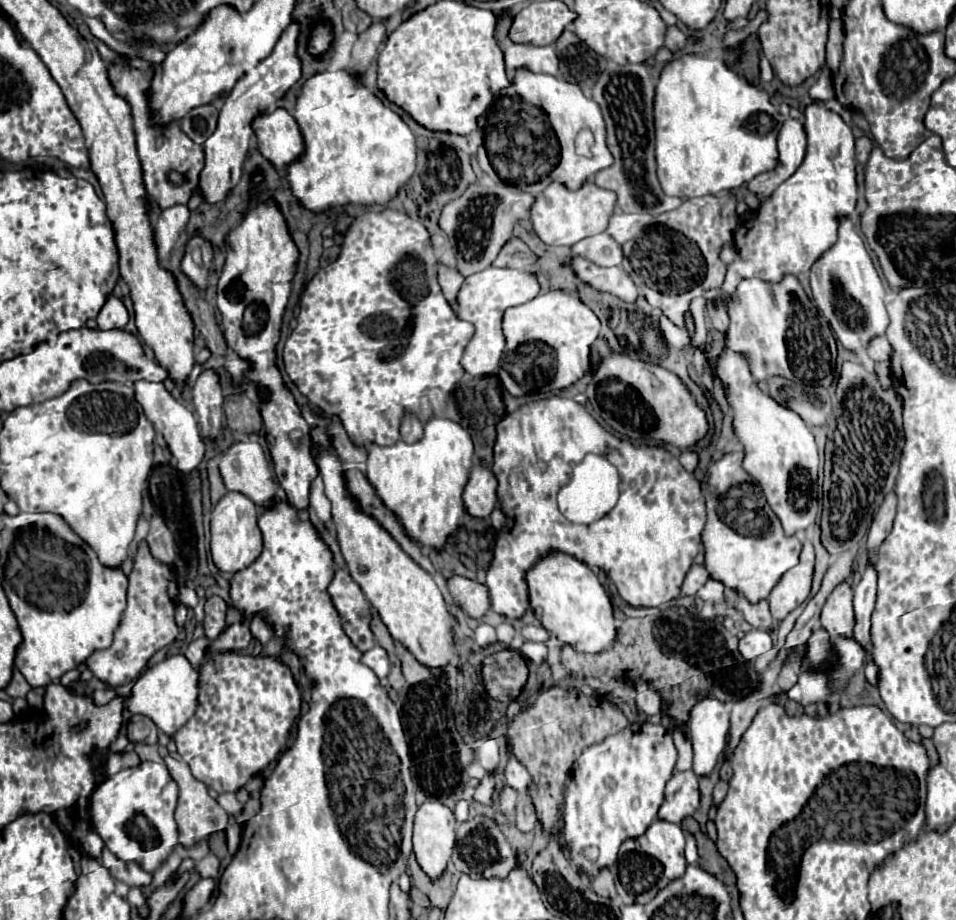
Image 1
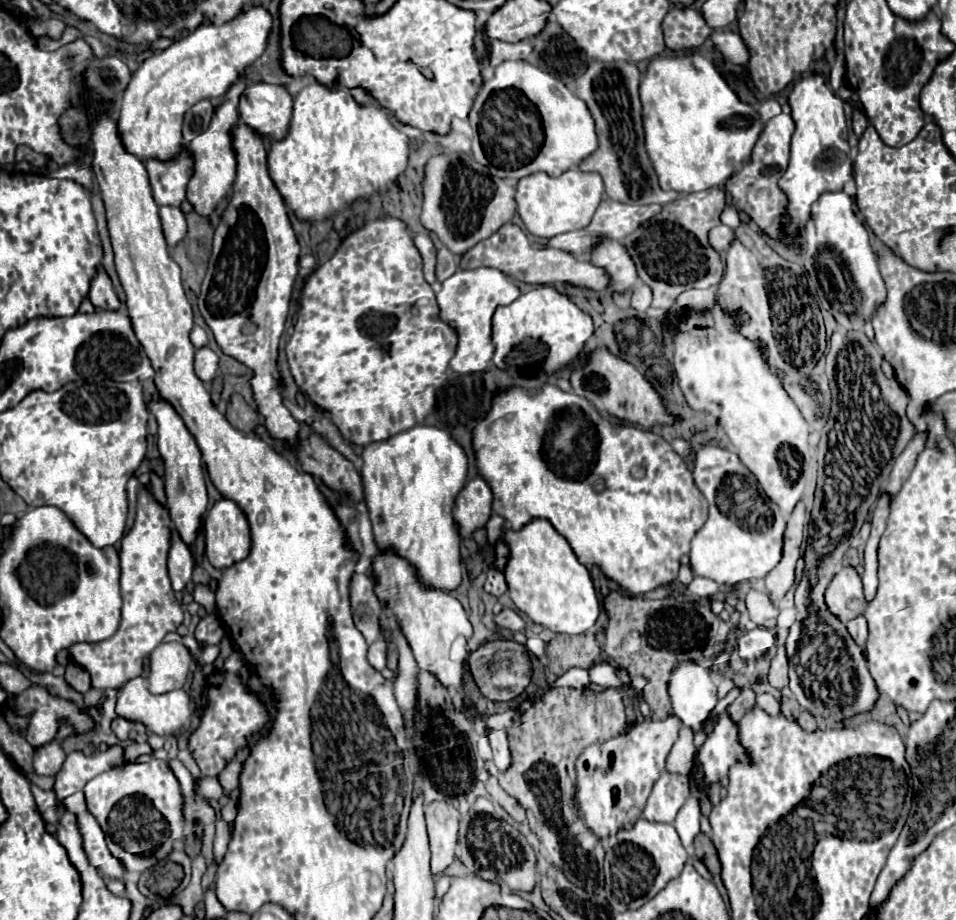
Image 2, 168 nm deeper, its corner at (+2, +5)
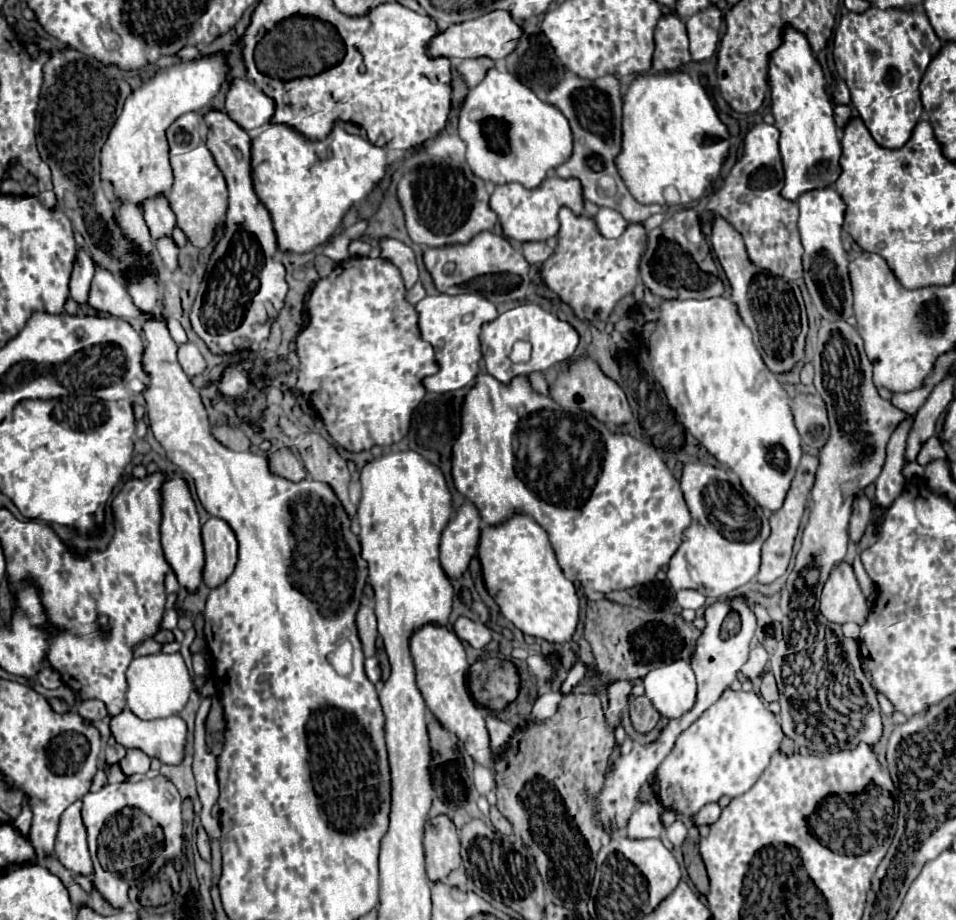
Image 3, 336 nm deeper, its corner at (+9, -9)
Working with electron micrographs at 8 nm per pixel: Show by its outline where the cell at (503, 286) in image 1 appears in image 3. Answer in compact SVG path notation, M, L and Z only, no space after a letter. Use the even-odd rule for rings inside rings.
M461 293L461 295L433 295L425 297L415 305L417 325L423 341L431 343L435 349L435 361L439 371L423 379L423 387L429 393L447 393L455 389L463 389L473 383L481 369L481 325L485 321L493 321L497 317L495 305L477 293Z

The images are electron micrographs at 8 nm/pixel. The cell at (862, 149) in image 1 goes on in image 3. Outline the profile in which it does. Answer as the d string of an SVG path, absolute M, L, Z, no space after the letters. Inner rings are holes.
M835 105L835 123L837 123L839 131L845 127L849 117L851 117L851 107L849 105Z

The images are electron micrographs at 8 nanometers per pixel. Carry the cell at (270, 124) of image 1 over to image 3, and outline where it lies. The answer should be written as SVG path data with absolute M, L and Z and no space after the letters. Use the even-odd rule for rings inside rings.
M233 79L225 95L225 111L243 129L257 129L269 123L275 103L249 79Z

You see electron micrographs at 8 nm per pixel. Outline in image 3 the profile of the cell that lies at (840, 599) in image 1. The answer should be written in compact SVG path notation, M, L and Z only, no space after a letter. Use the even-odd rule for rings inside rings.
M841 561L829 573L821 593L821 613L833 623L847 623L853 621L857 625L865 623L867 619L867 605L861 593L861 587L855 579L853 567Z

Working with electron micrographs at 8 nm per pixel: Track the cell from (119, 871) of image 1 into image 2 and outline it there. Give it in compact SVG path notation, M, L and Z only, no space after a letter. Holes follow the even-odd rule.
M78 791L66 799L62 799L62 807L72 809L78 817L78 827L82 831L84 837L84 851L88 855L88 861L104 875L104 877L112 877L112 879L122 879L126 869L124 865L120 865L120 861L116 861L116 857L112 857L112 853L106 847L104 841L104 833L100 829L100 825L96 823L96 819L88 813L86 803L84 803L84 793Z

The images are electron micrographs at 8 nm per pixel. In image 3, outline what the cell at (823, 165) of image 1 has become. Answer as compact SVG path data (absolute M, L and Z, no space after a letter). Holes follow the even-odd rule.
M785 27L781 47L769 55L769 87L771 87L771 113L779 129L779 149L785 169L785 187L781 195L795 201L801 193L811 189L831 187L839 173L841 143L833 119L833 103L825 91L823 69L801 31Z

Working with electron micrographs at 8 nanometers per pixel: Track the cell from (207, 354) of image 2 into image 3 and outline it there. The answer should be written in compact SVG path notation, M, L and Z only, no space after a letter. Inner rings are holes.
M187 341L187 343L181 343L179 349L177 349L177 359L179 359L179 365L183 367L183 371L193 377L193 375L199 375L205 371L205 359L203 355L199 353L197 345Z

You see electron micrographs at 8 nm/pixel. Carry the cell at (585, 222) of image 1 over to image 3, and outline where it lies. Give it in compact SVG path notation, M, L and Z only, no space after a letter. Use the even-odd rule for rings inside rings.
M547 177L541 187L525 189L521 183L505 183L497 185L491 193L489 207L497 213L503 233L509 239L517 239L521 243L525 241L545 241L547 237L555 237L559 231L559 219L557 213L561 207L569 207L575 213L583 213L583 193L581 183L577 179L557 179Z

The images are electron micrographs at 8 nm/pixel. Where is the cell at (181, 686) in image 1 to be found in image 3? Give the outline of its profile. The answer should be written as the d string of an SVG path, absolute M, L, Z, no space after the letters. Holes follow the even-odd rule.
M123 709L119 715L111 719L111 733L119 745L125 749L141 749L145 755L159 759L165 765L179 765L185 759L185 743L187 743L187 723L179 717L167 717L167 719L155 719L155 721L143 721L135 717L129 709Z

